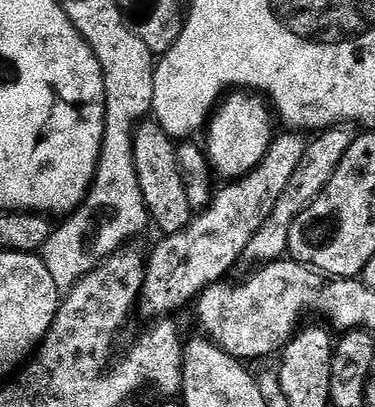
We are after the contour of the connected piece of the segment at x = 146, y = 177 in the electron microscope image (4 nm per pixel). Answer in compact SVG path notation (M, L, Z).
M145 121L136 128L132 136L132 148L134 149L134 169L149 220L154 227L156 223L157 229L164 235L178 233L194 218L194 212L188 205L186 185L176 156L177 144L160 128L159 123Z

